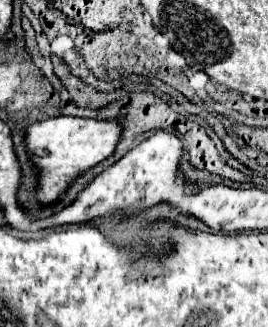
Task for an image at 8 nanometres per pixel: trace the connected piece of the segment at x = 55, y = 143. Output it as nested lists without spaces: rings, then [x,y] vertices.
[[[118,115],[108,121],[88,119],[88,117],[52,117],[42,123],[34,123],[26,131],[26,147],[34,161],[34,165],[40,169],[40,185],[38,185],[38,201],[42,205],[54,203],[70,185],[70,181],[112,155],[116,149],[120,137],[124,131],[124,117]]]

